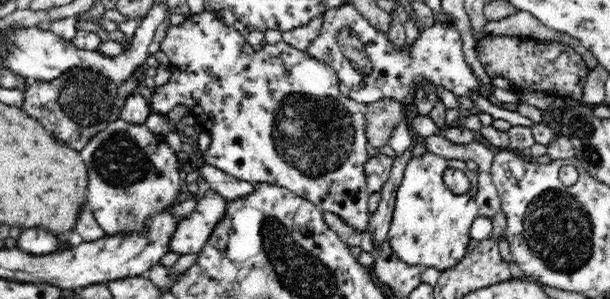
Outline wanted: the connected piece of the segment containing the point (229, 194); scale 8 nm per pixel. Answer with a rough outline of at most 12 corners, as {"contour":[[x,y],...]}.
{"contour":[[203,162],[194,169],[229,201],[254,193],[255,182]]}

